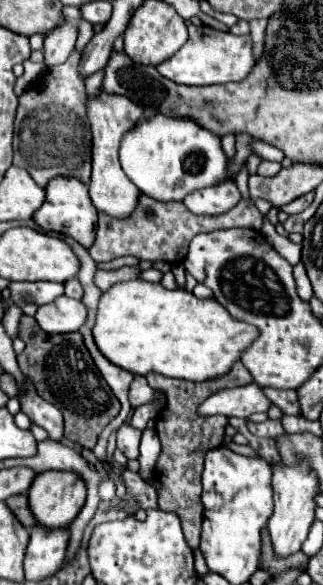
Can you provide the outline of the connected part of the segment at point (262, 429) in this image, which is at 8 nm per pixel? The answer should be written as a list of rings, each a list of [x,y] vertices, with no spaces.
[[[266,420],[262,424],[248,424],[248,430],[254,436],[264,436],[264,438],[276,438],[276,436],[284,434],[282,424],[280,422],[274,422],[274,420]]]

